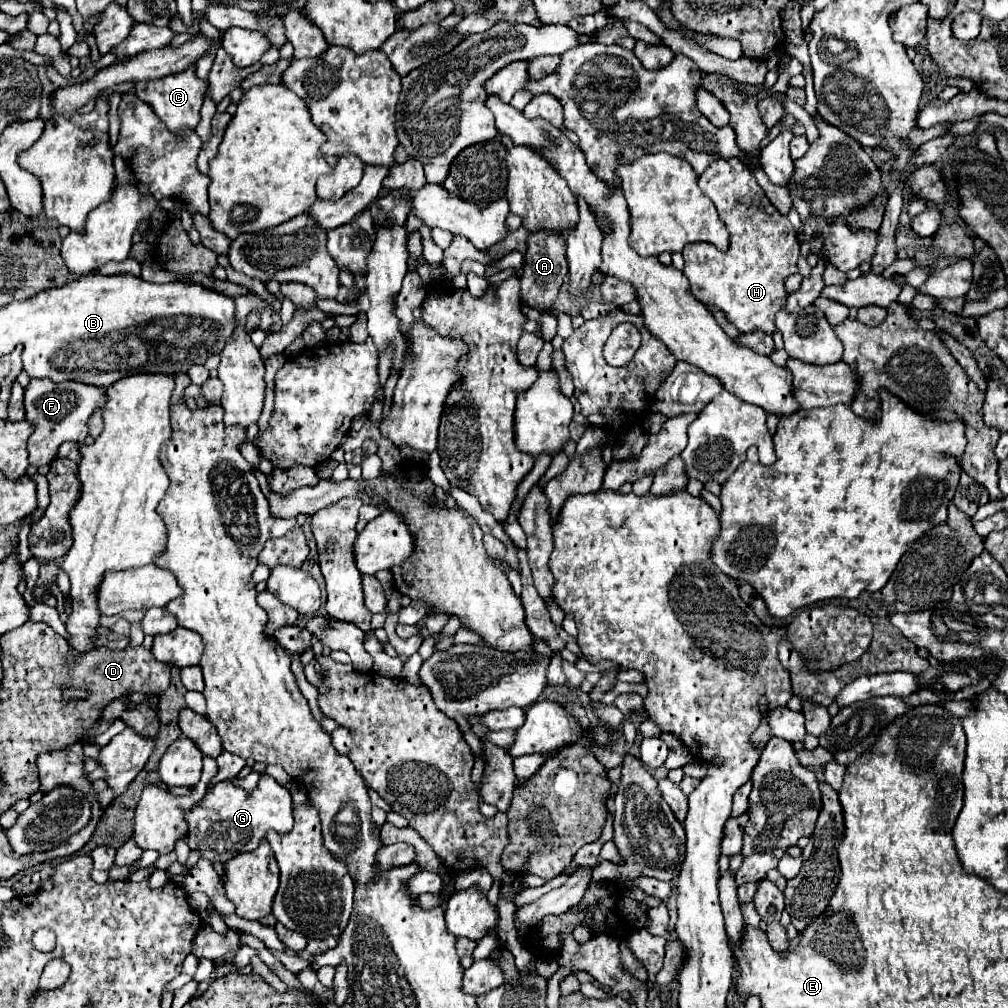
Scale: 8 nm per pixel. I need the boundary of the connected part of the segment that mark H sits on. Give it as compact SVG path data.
M716 159L702 175L698 175L698 187L714 201L720 219L726 223L726 229L730 231L730 249L722 253L710 243L692 243L684 247L684 275L690 281L690 293L704 305L720 309L726 319L734 323L742 333L764 331L770 335L776 329L774 315L782 309L782 303L786 303L784 281L798 271L796 263L800 255L800 245L796 243L794 227L790 225L788 217L780 215L776 207L768 201L752 171L740 159Z

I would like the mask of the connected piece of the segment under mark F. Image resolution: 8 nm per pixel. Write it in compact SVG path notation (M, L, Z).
M32 379L24 393L24 405L26 405L26 421L34 425L34 433L28 441L30 465L40 467L52 463L62 443L66 441L84 443L84 439L88 437L86 423L90 415L96 409L104 409L106 405L106 389L76 381L52 383L50 379Z

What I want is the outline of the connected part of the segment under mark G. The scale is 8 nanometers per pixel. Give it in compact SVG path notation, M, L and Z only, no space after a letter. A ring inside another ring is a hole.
M262 775L254 791L246 791L232 781L218 781L210 787L204 801L192 805L186 813L188 821L188 845L192 851L200 851L202 857L216 857L216 863L226 863L238 853L254 851L266 837L266 831L284 834L290 832L292 799L290 791L278 785L270 775Z

